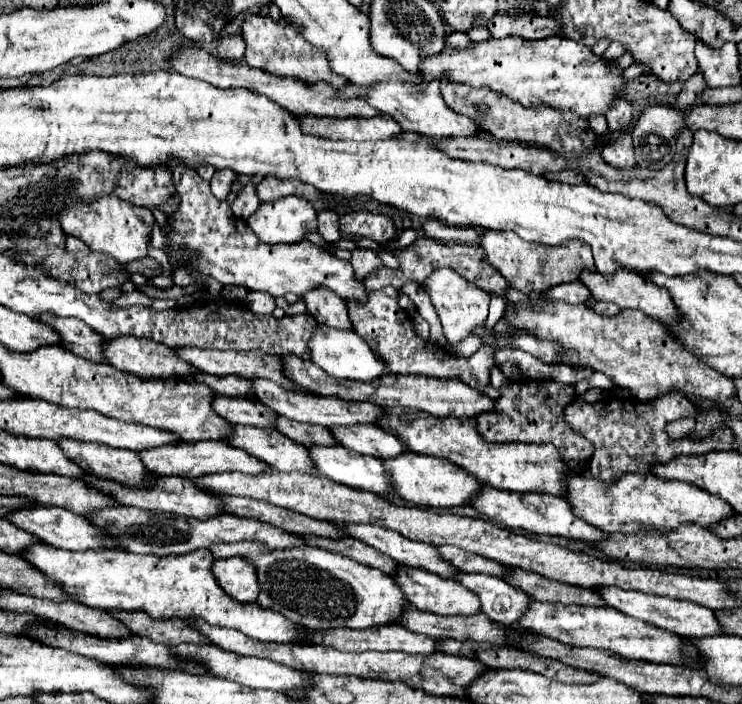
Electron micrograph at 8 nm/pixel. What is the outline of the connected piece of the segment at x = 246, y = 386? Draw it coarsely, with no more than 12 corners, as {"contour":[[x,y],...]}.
{"contour":[[206,375],[204,383],[214,393],[244,397],[252,391],[250,381],[236,375]]}

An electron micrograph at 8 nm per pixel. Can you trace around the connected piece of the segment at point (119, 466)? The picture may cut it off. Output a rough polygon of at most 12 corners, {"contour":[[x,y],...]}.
{"contour":[[74,439],[56,441],[62,453],[96,477],[144,481],[136,451]]}

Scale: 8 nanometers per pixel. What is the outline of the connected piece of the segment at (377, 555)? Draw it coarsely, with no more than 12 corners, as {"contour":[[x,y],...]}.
{"contour":[[304,537],[308,545],[342,553],[392,575],[396,561],[352,537]]}

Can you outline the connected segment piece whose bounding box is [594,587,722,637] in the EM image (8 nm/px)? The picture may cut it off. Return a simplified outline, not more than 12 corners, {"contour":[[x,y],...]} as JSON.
{"contour":[[594,587],[606,607],[680,637],[722,633],[704,605]]}

